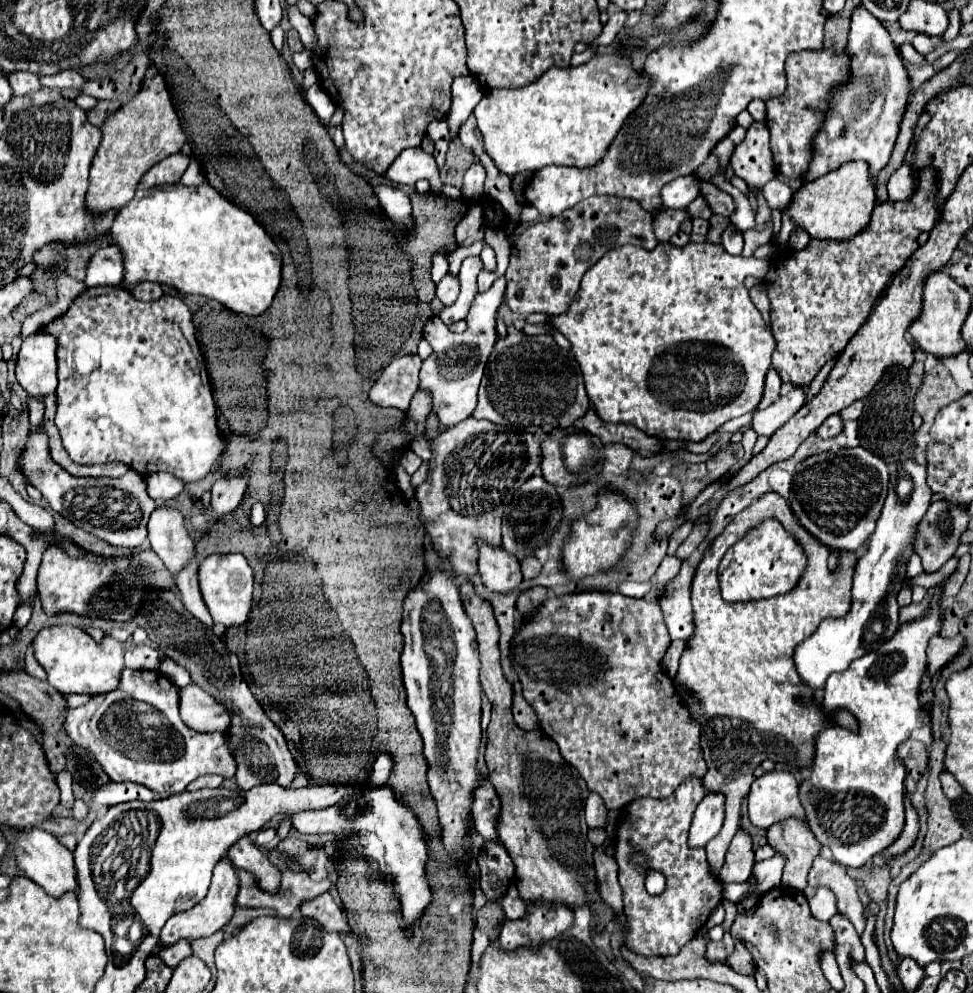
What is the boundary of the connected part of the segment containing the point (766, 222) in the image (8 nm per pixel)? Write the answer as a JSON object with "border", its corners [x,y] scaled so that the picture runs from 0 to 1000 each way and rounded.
{"border":[[[782,193],[778,195],[778,205],[777,228],[764,234],[765,249],[762,257],[767,260],[772,259],[781,247],[788,246],[794,233],[792,210],[786,205]]]}

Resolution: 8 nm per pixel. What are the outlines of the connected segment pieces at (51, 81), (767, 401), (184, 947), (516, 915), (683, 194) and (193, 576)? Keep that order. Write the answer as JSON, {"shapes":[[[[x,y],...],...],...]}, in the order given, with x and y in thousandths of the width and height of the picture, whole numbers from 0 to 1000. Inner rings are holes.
{"shapes":[[[[65,70],[61,75],[52,77],[42,77],[42,85],[50,89],[81,89],[85,87],[85,77],[79,70]]],[[[792,371],[792,373],[788,375],[788,383],[786,383],[786,399],[784,399],[782,407],[780,407],[782,413],[788,411],[788,409],[792,409],[792,407],[801,401],[801,391],[803,391],[803,381],[801,381],[801,377]]],[[[184,947],[184,951],[174,951],[172,955],[168,955],[168,959],[163,959],[163,965],[174,973],[180,975],[188,965],[196,963],[196,951],[192,947]]],[[[527,888],[523,890],[519,902],[515,904],[515,910],[517,910],[517,916],[519,916],[521,924],[533,926],[533,924],[540,922],[540,908],[535,906],[535,902],[533,902],[533,898],[531,898],[531,894],[529,894]]],[[[698,177],[681,187],[679,201],[686,209],[706,209],[708,203],[712,203],[718,197],[718,183],[714,177]]],[[[200,558],[194,566],[192,572],[188,572],[188,576],[184,576],[184,580],[180,582],[182,586],[182,596],[190,608],[190,612],[205,622],[209,628],[219,630],[217,618],[213,616],[213,610],[207,604],[207,596],[205,596],[205,588],[202,588],[202,572],[205,572],[205,558]]]]}

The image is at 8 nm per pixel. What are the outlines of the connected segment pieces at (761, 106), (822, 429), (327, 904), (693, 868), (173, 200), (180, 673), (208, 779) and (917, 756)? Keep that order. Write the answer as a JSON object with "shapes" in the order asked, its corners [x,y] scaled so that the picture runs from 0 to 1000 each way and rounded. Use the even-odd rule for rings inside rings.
{"shapes":[[[[774,101],[772,105],[770,105],[770,109],[768,109],[770,113],[772,113],[772,117],[775,122],[781,123],[787,120],[787,107],[786,103],[783,101]]],[[[856,417],[856,419],[852,419],[852,421],[842,429],[840,439],[842,439],[842,441],[858,441],[864,433],[866,433],[866,425],[864,425],[862,417]]],[[[338,898],[328,900],[324,906],[313,906],[307,912],[307,918],[311,922],[328,926],[328,931],[338,939],[357,939],[359,937],[355,920],[350,918],[350,914],[346,912],[346,908],[342,906],[342,902]]],[[[710,781],[683,806],[657,804],[642,810],[634,822],[634,838],[630,844],[632,866],[636,870],[636,890],[640,894],[642,906],[653,906],[641,920],[644,925],[645,942],[643,953],[661,963],[694,963],[727,928],[729,920],[743,906],[743,888],[739,882],[731,882],[727,874],[725,854],[710,854],[706,850],[706,838],[710,832],[710,822],[716,810],[723,806],[727,796],[723,794],[723,783]],[[657,856],[667,862],[669,876],[683,882],[683,896],[669,902],[663,896],[663,878],[646,868],[646,858]]],[[[186,183],[141,191],[137,201],[122,209],[112,230],[112,240],[126,258],[126,284],[141,288],[145,284],[161,284],[176,288],[186,296],[205,296],[219,300],[239,314],[256,318],[270,316],[289,284],[289,254],[279,238],[262,224],[262,220],[229,199],[213,183],[207,187],[190,187]]],[[[172,661],[165,665],[163,675],[165,675],[165,679],[170,679],[170,681],[172,681],[180,691],[184,691],[184,693],[188,693],[188,691],[192,691],[192,689],[196,687],[196,683],[194,683],[194,679],[190,677],[190,673],[186,673],[184,669],[180,671],[178,665],[174,665]]],[[[205,781],[202,785],[198,785],[192,796],[207,796],[207,794],[223,794],[227,792],[229,781]]],[[[930,745],[924,751],[924,757],[920,761],[922,765],[928,767],[932,781],[938,785],[947,785],[947,781],[953,775],[953,757],[951,757],[951,749],[942,747],[942,745]]]]}

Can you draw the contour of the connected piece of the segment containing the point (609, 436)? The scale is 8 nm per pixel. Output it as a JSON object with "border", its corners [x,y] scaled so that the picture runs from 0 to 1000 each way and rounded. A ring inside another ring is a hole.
{"border":[[[605,411],[597,423],[599,423],[601,433],[616,439],[620,447],[642,447],[642,449],[646,449],[651,453],[657,453],[663,459],[679,453],[679,445],[675,441],[665,439],[663,435],[659,435],[657,431],[653,431],[649,427],[618,425],[609,411]]]}

